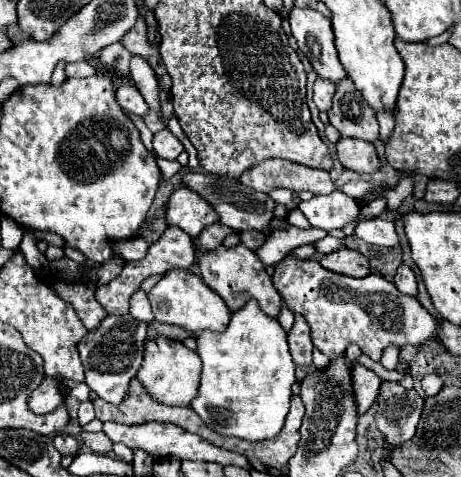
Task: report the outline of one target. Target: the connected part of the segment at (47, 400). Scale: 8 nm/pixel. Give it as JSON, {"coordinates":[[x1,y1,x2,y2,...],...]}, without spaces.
{"coordinates":[[47,377,43,379,43,383,29,395,27,399,27,405,29,405,29,411,35,411,37,415,47,415,51,413,55,407,59,407,63,403,65,395,61,393,59,385]]}

